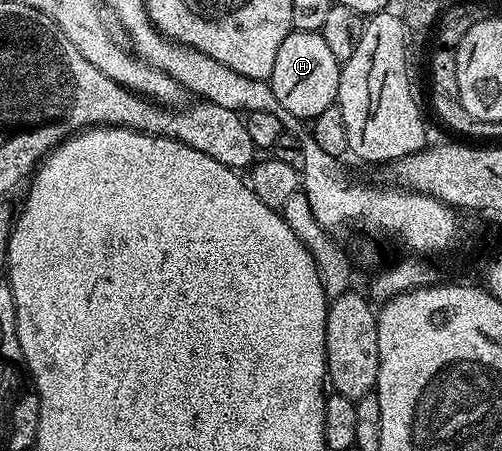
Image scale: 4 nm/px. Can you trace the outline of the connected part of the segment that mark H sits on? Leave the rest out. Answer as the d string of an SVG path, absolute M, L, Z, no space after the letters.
M292 30L285 42L281 42L281 50L277 50L269 83L273 94L277 94L277 102L285 106L288 117L296 116L299 120L311 122L321 114L321 110L329 110L338 101L340 71L341 61L333 58L322 31Z

